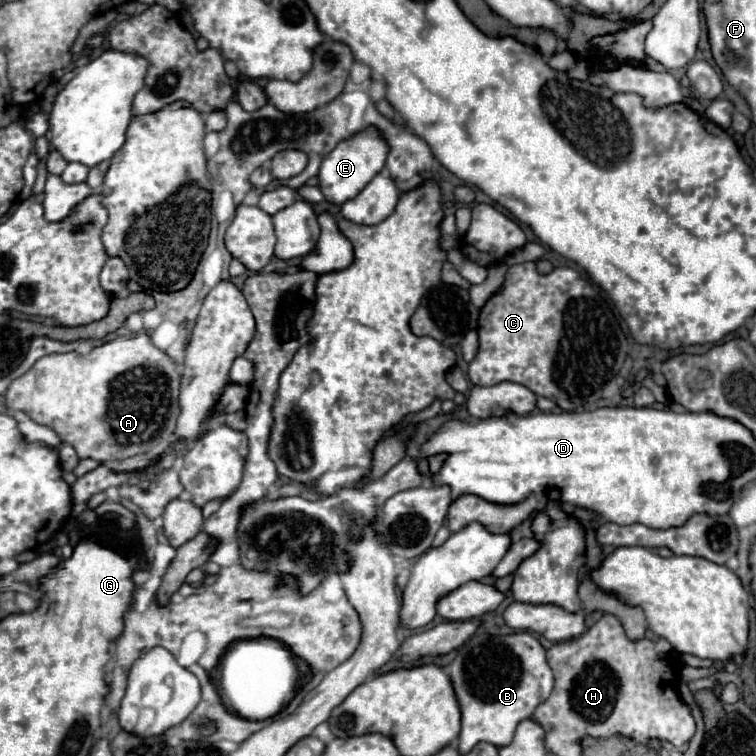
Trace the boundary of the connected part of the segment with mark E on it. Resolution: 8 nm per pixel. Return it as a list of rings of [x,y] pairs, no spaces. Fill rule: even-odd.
[[[367,127],[365,131],[341,141],[321,163],[319,169],[319,187],[327,201],[331,203],[345,203],[353,199],[381,169],[387,161],[387,143],[379,139],[379,131],[375,127]]]

